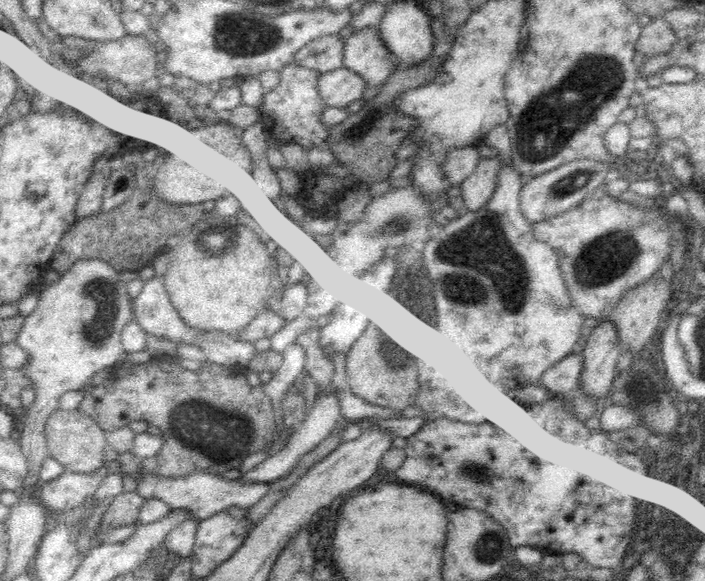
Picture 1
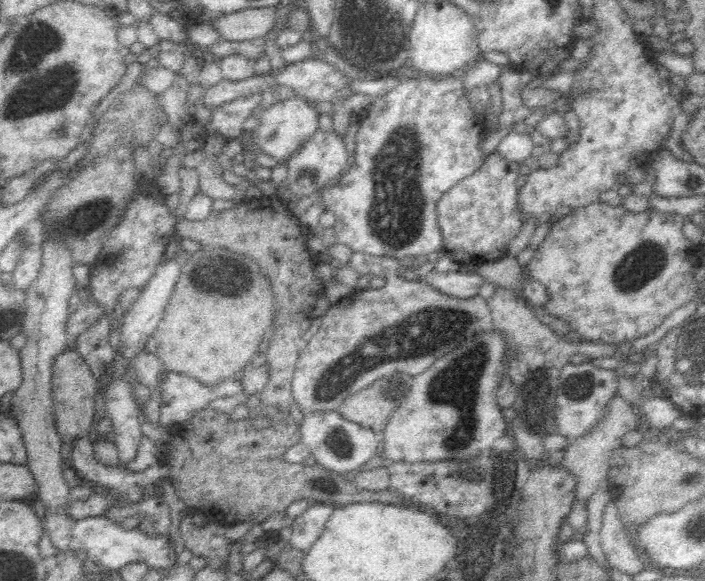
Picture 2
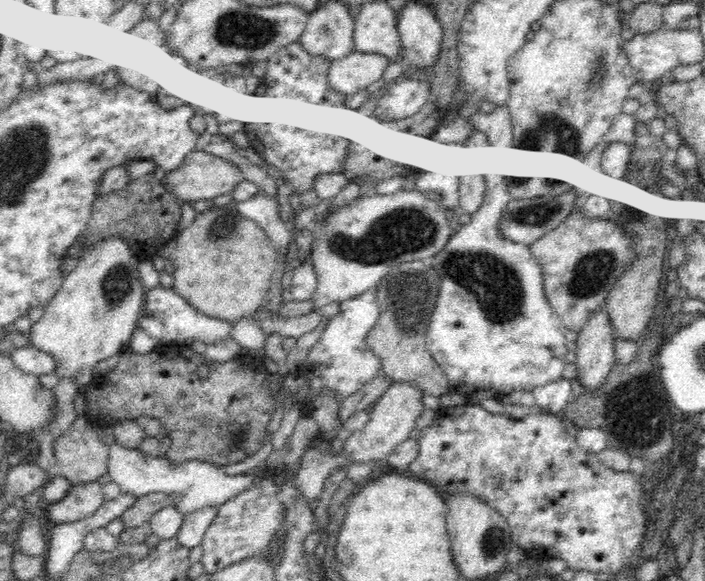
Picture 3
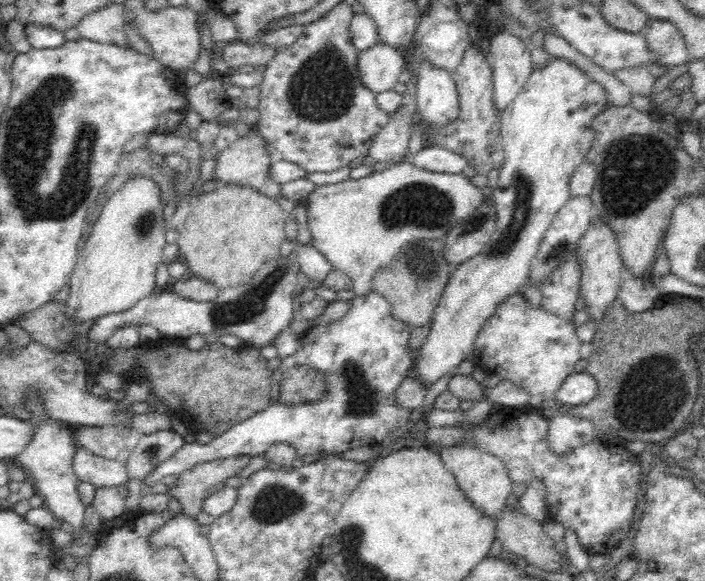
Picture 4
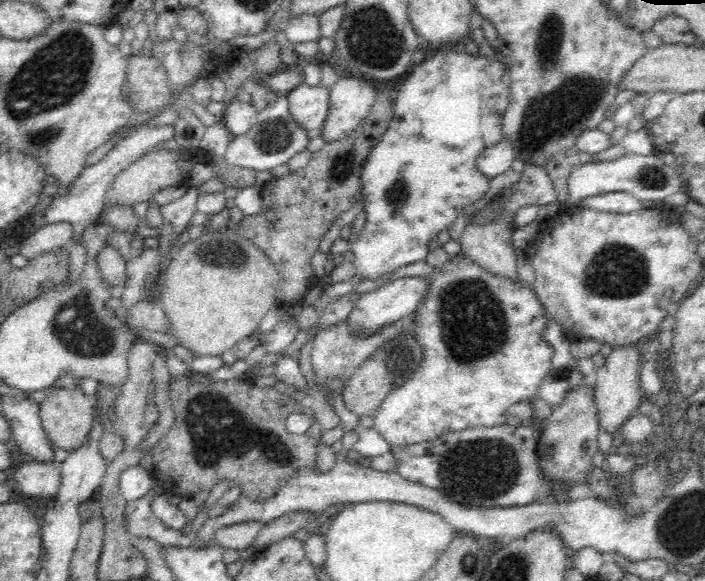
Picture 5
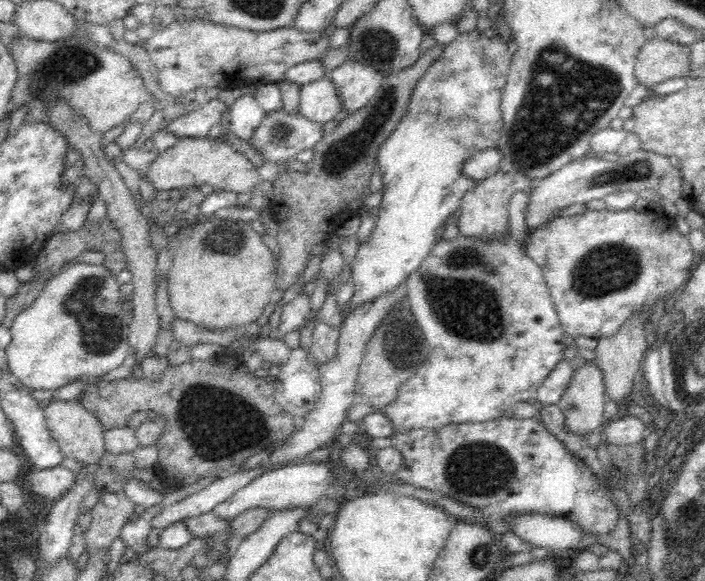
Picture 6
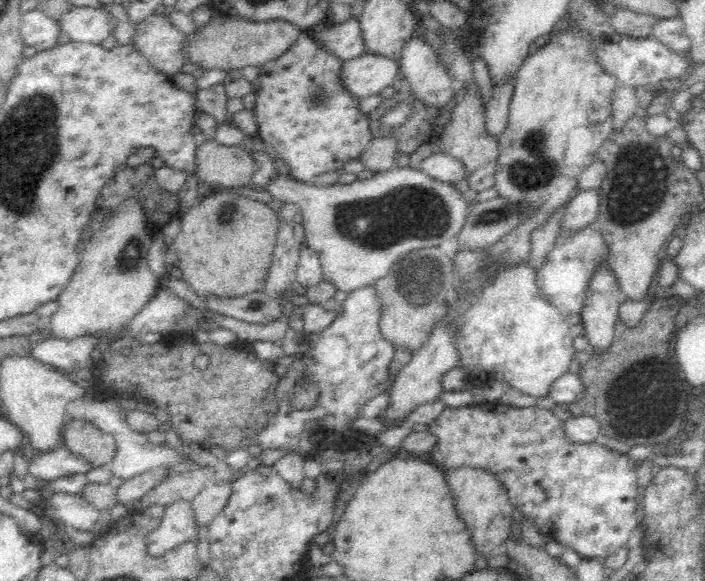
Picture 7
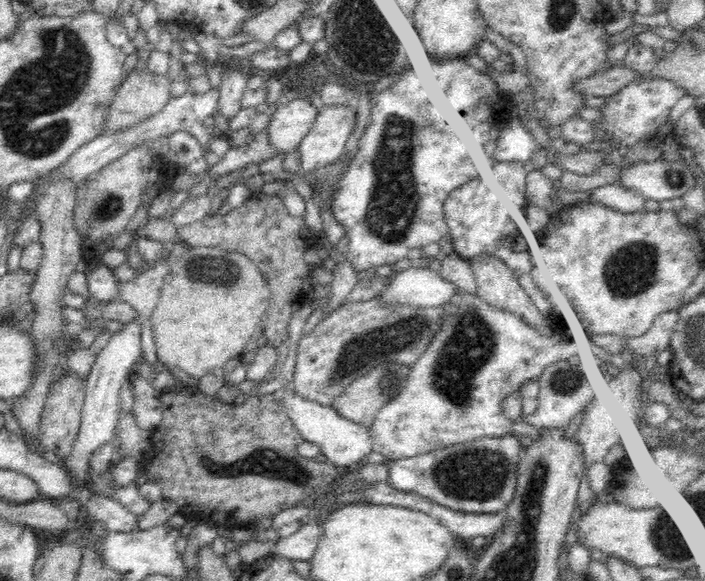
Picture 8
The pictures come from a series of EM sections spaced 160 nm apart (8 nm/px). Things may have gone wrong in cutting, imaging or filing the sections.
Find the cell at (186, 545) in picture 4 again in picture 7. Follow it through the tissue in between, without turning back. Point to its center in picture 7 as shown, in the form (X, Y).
(178, 525)

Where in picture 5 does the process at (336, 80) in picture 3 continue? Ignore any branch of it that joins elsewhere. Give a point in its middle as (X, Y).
(309, 106)

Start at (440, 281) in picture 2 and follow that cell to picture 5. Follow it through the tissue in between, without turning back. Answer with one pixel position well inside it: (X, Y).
(399, 299)

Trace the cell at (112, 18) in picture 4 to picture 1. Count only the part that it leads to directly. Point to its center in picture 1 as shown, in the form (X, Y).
(86, 16)

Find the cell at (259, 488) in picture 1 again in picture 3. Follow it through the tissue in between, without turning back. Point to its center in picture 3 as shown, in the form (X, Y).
(194, 485)

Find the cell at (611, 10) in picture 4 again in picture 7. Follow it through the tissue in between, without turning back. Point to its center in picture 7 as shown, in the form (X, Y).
(634, 25)

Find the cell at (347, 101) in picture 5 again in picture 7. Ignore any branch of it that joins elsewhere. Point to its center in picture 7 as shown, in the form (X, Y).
(386, 23)

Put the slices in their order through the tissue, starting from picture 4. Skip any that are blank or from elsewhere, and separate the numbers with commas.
4, 7, 3, 1, 6, 5, 8, 2

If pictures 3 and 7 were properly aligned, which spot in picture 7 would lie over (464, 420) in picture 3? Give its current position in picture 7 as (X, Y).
(466, 415)

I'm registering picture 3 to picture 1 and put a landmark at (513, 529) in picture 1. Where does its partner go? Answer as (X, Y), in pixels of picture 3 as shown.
(513, 536)

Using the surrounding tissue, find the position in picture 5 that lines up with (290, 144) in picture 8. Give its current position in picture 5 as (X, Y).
(297, 140)

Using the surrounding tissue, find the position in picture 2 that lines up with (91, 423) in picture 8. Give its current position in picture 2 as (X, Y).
(97, 419)

